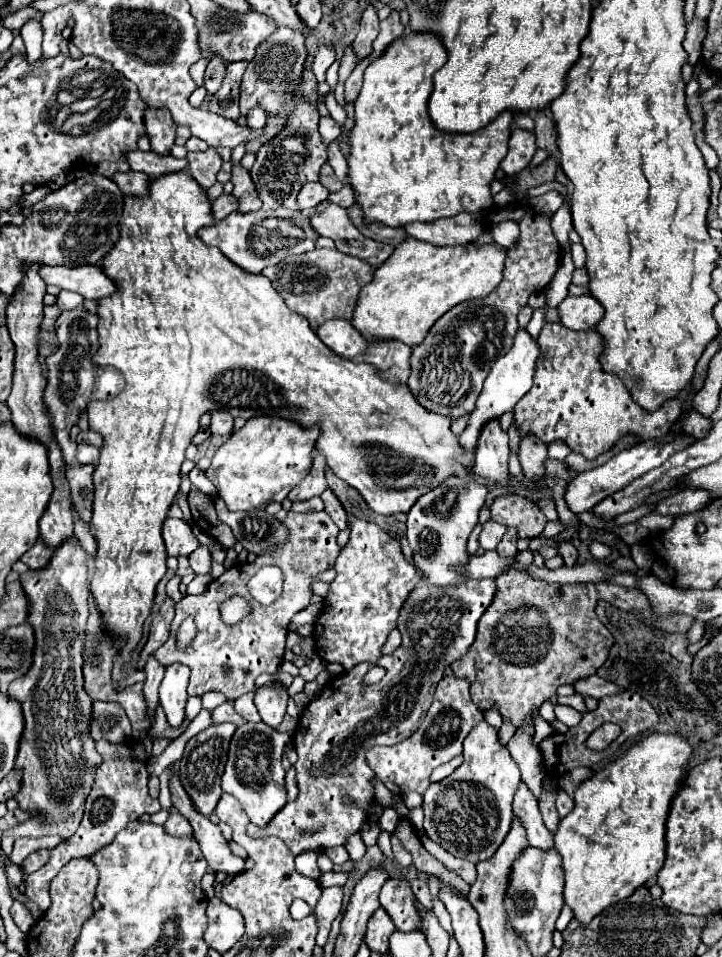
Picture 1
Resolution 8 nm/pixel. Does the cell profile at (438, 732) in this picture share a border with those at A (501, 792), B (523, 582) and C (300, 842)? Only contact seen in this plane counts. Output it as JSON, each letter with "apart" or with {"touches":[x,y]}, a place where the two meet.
{"A":{"touches":[468,734]},"B":{"touches":[469,691]},"C":{"touches":[407,736]}}

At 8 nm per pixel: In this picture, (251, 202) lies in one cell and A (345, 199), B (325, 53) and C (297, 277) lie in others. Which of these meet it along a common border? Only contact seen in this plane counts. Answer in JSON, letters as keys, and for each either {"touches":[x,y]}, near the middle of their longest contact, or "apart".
{"A":"apart","B":"apart","C":"apart"}

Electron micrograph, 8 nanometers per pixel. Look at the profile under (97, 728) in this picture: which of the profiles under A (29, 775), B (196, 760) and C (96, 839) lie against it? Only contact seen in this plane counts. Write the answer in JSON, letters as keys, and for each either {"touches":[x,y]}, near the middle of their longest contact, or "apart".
{"A":{"touches":[90,722]},"B":"apart","C":{"touches":[113,741]}}

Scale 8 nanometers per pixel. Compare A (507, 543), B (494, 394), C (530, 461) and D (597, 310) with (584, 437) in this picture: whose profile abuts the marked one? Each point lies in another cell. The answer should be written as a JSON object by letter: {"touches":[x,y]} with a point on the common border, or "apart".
{"A":"apart","B":{"touches":[534,373]},"C":{"touches":[535,436]},"D":{"touches":[574,329]}}

